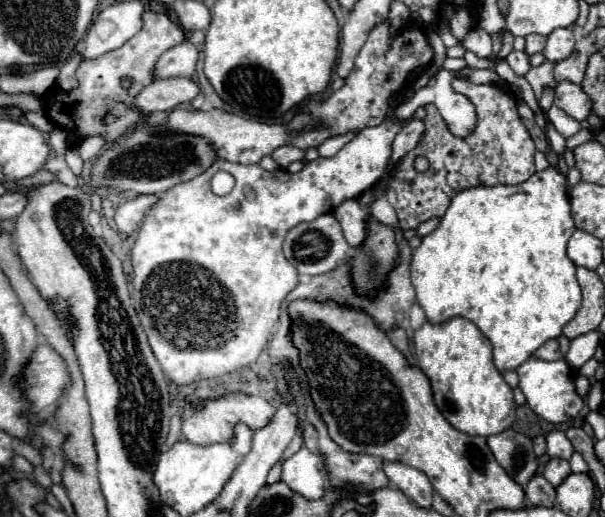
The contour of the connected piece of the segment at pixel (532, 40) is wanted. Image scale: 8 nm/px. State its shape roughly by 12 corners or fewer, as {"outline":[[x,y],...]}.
{"outline":[[527,35],[525,53],[541,53],[547,39],[543,35]]}

